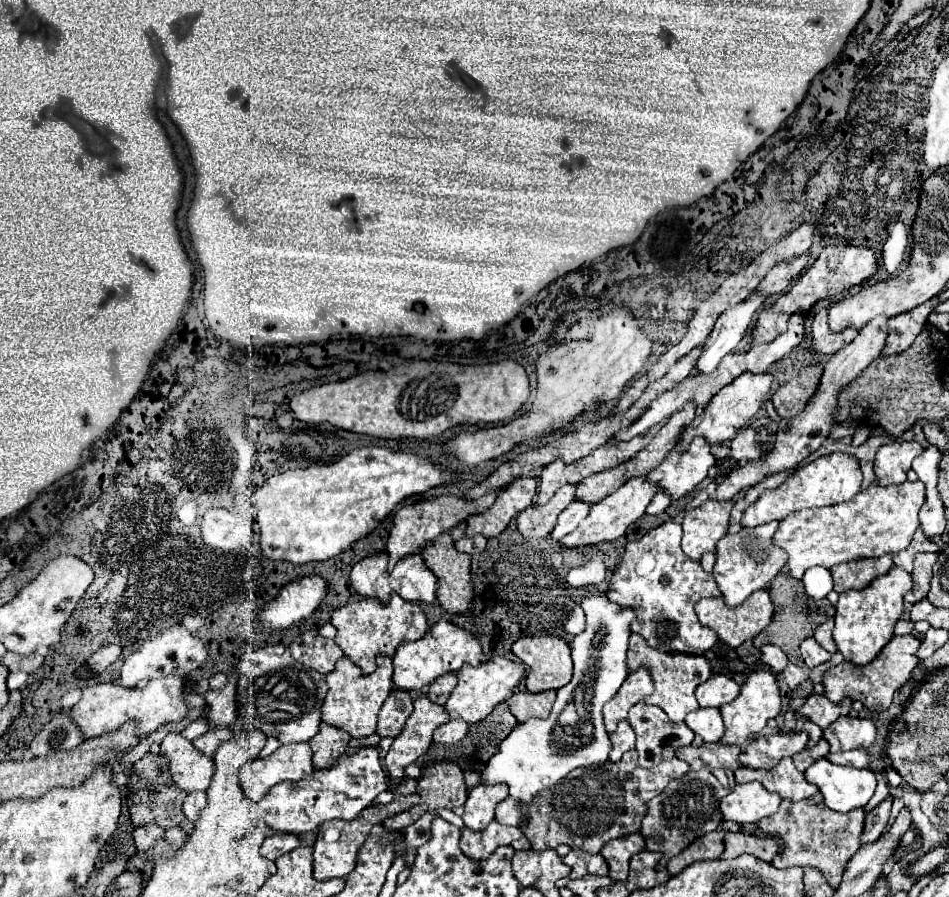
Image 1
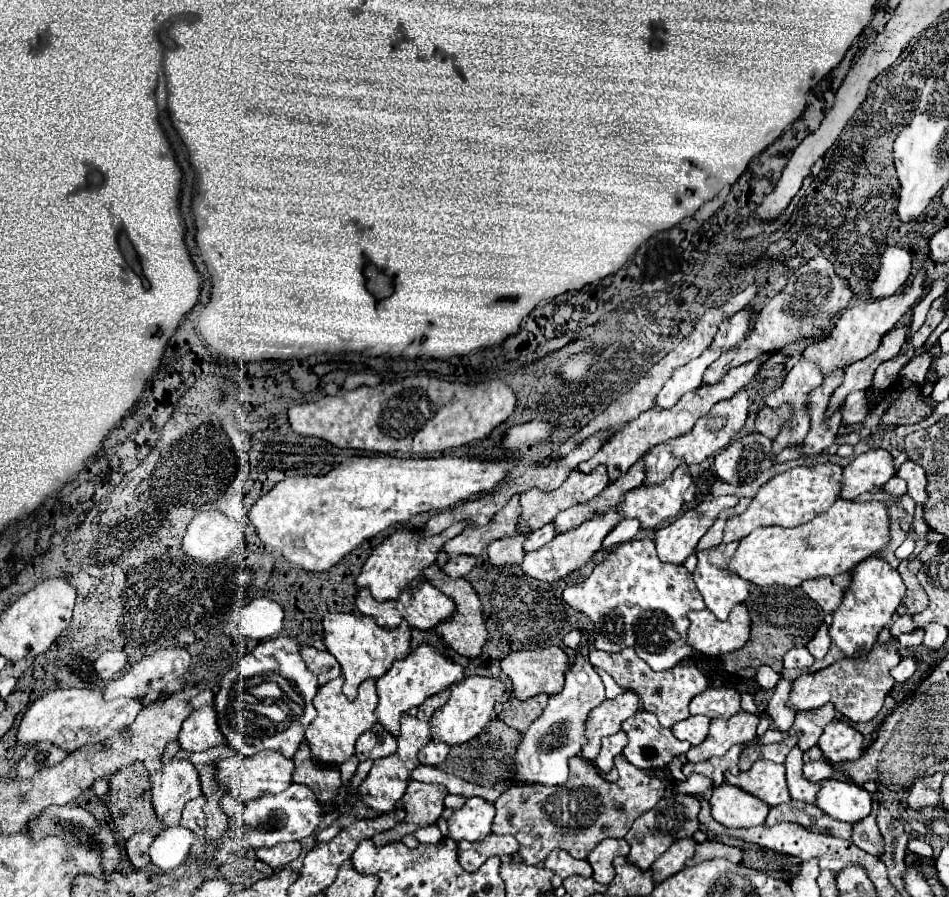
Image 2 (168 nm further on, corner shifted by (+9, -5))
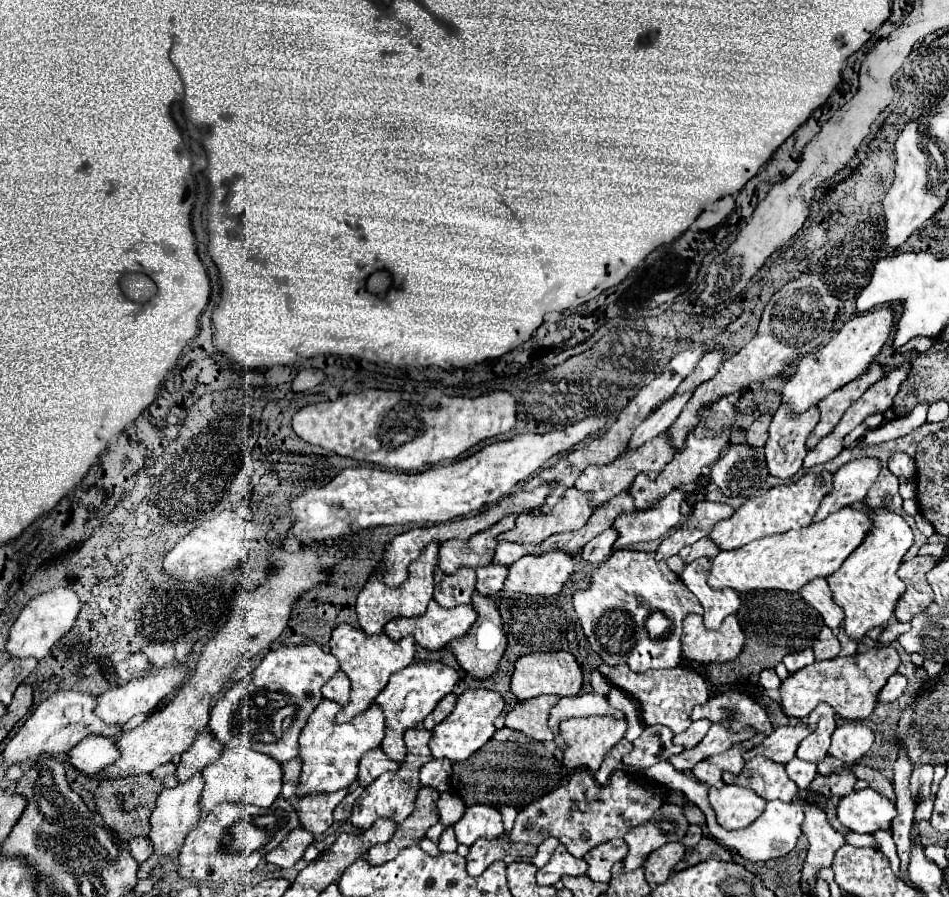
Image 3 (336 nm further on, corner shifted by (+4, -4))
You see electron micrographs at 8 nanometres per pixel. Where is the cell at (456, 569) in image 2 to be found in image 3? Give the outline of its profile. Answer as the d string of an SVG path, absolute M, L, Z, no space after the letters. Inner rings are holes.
M471 567L459 569L455 575L447 575L441 583L435 585L435 601L441 607L455 607L471 603L471 595L475 593L475 571Z

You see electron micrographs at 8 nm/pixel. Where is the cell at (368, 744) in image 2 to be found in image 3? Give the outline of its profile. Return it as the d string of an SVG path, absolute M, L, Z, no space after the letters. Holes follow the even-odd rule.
M375 747L371 751L367 751L363 757L361 757L361 763L359 763L359 783L361 785L369 785L373 783L381 773L385 771L395 771L399 769L399 763L387 759L387 753L381 751L381 747Z

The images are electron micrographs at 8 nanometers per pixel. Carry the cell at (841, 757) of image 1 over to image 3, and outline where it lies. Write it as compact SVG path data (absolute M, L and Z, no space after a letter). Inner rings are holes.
M797 757L791 759L785 765L785 769L787 769L787 775L797 783L799 789L807 789L817 775L817 765L815 763L807 763L807 761L801 761Z

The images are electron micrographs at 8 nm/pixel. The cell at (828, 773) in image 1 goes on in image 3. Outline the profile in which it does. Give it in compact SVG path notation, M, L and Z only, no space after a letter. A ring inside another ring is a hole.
M873 789L853 791L837 803L839 821L857 833L873 833L889 829L895 817L895 805Z

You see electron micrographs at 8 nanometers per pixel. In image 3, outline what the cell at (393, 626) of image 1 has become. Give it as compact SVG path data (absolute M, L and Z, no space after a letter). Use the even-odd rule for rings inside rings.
M343 623L333 629L329 645L331 645L331 653L339 659L339 667L351 679L351 701L337 715L339 721L351 721L355 715L363 713L373 703L373 699L379 695L379 691L387 685L389 675L411 665L415 659L413 635L407 635L401 641L391 641L385 633L369 637L367 633L363 633L361 629L349 623Z

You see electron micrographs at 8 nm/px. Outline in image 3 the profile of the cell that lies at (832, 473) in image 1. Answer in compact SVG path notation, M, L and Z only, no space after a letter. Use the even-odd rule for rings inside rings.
M829 471L805 473L795 483L773 487L767 493L763 493L761 497L745 501L729 519L719 521L711 531L711 539L721 549L737 549L737 547L743 547L749 541L755 541L765 535L807 527L813 521L813 515L815 515L821 499L827 495L827 491L831 491L831 479L833 479L833 475Z

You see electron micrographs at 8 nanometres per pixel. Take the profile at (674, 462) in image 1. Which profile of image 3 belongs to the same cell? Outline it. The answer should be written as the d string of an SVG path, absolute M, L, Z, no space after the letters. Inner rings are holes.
M675 489L645 511L633 511L633 513L619 515L619 519L615 519L613 523L615 529L619 531L615 549L629 547L639 541L659 539L661 535L677 527L681 521L679 505L683 499L685 499L685 493L681 489Z

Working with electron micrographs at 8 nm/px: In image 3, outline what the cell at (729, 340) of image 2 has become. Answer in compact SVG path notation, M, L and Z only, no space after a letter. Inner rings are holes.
M717 349L717 351L711 351L709 355L705 355L705 357L697 363L697 367L695 367L695 371L689 375L689 379L679 385L677 393L679 393L679 391L685 391L685 389L691 389L693 385L699 385L699 383L711 379L711 375L715 375L715 371L719 371L719 365L723 363L723 359L725 359L725 349Z

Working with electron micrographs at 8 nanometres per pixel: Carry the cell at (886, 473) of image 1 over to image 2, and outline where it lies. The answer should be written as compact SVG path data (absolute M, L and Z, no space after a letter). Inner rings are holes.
M878 448L868 450L854 458L842 472L842 486L840 486L840 498L854 500L862 492L876 490L884 486L892 476L896 474L892 466L890 452Z

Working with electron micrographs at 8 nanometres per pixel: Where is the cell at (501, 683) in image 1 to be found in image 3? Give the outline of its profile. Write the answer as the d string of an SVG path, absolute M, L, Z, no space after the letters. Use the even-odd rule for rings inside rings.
M477 687L477 689L467 689L465 693L461 693L457 697L453 713L433 729L433 737L429 741L429 749L431 749L433 757L437 757L437 759L447 757L451 761L463 761L469 755L473 755L493 737L493 733L495 733L493 721L503 711L503 707L505 707L505 701L503 701L501 693L497 693L497 691Z

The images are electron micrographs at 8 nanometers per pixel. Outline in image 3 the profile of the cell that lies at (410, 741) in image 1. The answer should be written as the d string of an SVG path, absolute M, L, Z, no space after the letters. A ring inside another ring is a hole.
M407 729L405 731L407 757L405 757L403 765L397 771L383 773L379 779L375 779L371 785L365 787L365 791L361 793L357 803L353 805L351 823L355 827L369 829L379 817L391 817L397 823L405 821L405 817L413 811L415 797L417 797L417 791L419 791L419 769L421 769L421 765L425 765L431 759L431 749L427 747L429 739L431 739L431 731L427 731L427 729Z

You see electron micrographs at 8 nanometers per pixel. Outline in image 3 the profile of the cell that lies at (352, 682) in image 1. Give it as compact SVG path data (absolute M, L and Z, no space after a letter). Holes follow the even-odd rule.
M321 699L319 707L309 715L305 729L299 737L299 757L303 759L303 773L299 779L299 795L307 793L329 793L351 785L357 777L359 759L365 751L375 749L383 741L383 711L373 703L367 711L353 717L349 723L337 723L335 717L343 709L341 703Z

